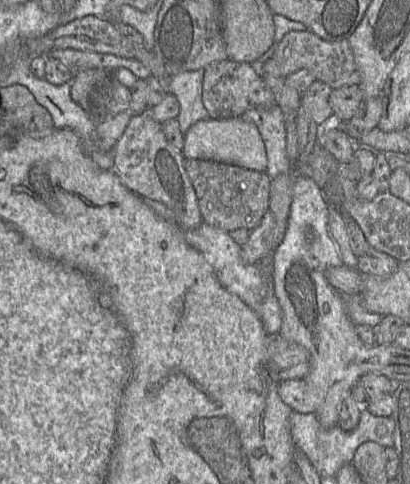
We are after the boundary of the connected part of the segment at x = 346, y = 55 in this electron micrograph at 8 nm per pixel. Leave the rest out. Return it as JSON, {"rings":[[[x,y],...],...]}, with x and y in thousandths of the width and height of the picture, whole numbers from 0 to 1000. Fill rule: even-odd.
{"rings":[[[712,64],[688,79],[663,120],[673,126],[693,159],[734,143],[746,143],[771,167],[783,167],[810,184],[846,176],[873,178],[880,169],[880,155],[849,81],[798,85],[759,64]]]}

